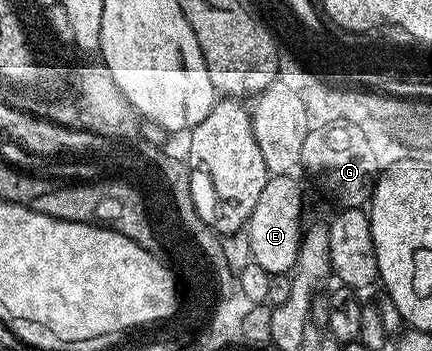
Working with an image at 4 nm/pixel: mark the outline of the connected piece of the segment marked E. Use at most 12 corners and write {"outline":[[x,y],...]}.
{"outline":[[269,176],[246,226],[252,260],[291,274],[304,193]]}

